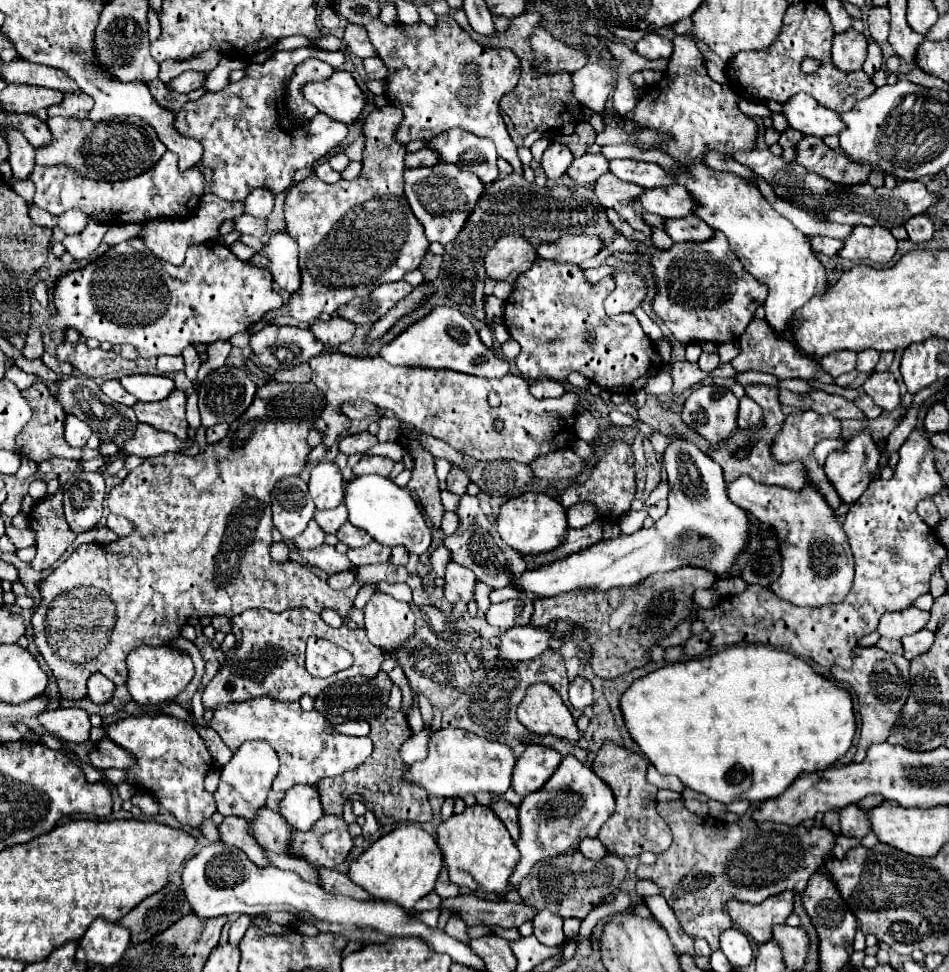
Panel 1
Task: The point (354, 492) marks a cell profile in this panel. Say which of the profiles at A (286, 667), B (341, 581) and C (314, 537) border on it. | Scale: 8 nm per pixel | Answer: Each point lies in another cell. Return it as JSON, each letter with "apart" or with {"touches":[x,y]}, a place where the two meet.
{"A":"apart","B":"apart","C":"apart"}

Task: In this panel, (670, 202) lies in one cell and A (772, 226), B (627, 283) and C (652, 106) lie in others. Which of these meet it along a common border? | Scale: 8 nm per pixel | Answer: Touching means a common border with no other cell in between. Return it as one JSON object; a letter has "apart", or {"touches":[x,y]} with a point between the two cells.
{"A":{"touches":[690,193]},"B":"apart","C":"apart"}

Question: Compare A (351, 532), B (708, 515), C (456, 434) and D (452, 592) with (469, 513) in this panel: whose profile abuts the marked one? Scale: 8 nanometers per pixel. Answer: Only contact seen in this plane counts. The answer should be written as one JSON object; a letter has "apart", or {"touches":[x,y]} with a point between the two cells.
{"A":"apart","B":{"touches":[520,574]},"C":"apart","D":{"touches":[465,567]}}

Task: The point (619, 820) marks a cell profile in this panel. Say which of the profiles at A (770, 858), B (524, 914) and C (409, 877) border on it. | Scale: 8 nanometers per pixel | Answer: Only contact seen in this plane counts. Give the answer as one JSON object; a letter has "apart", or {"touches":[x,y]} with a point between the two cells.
{"A":{"touches":[667,826]},"B":"apart","C":"apart"}

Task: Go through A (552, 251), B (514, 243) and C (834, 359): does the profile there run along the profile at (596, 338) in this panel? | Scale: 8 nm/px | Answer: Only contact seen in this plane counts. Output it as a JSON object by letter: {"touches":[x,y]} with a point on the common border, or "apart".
{"A":{"touches":[559,260]},"B":{"touches":[526,270]},"C":"apart"}

